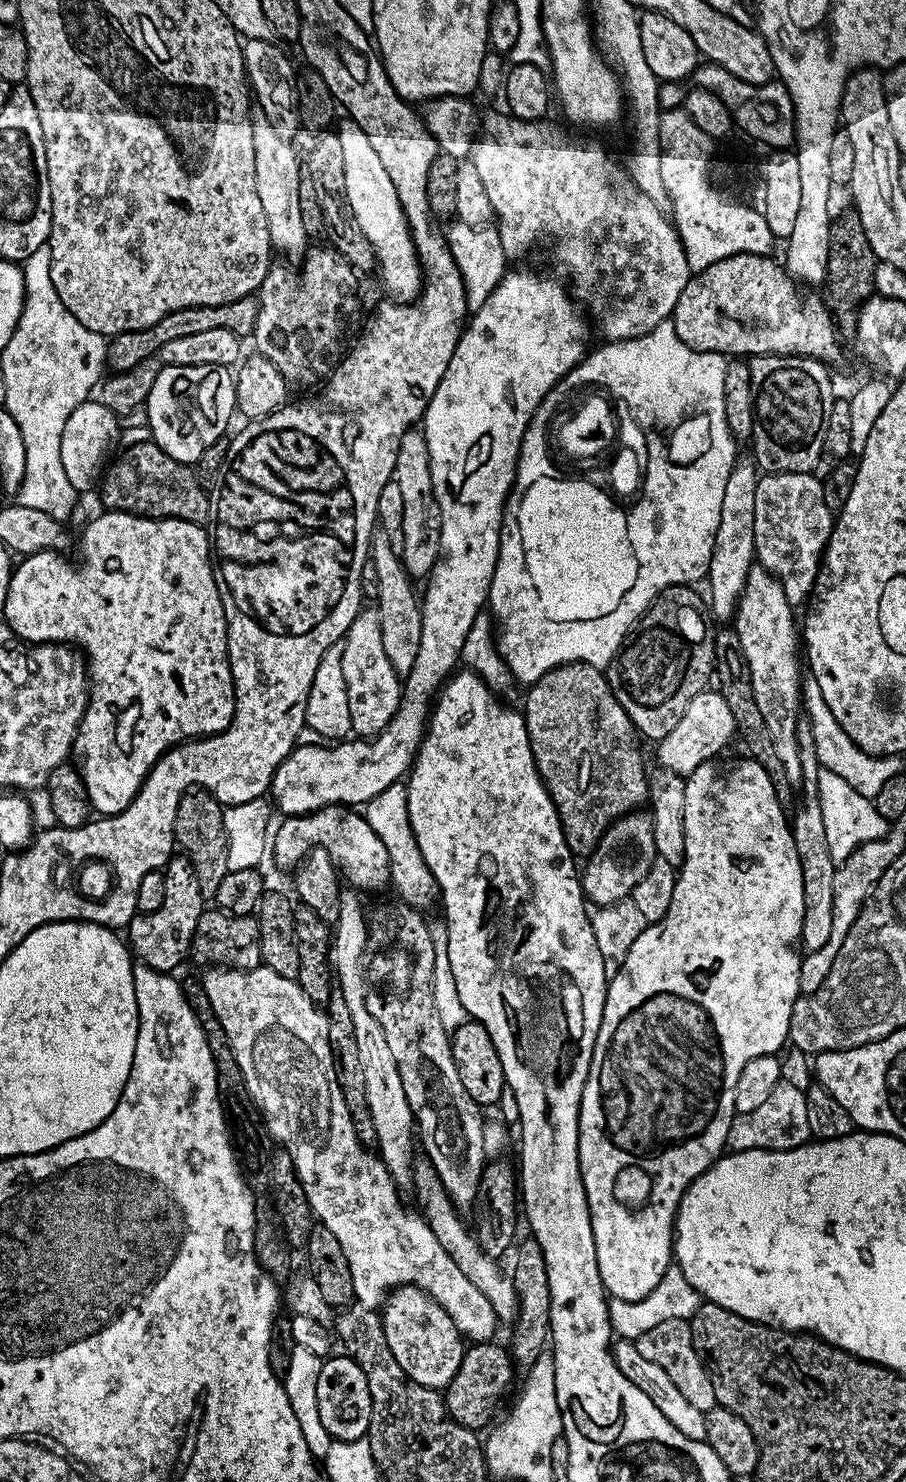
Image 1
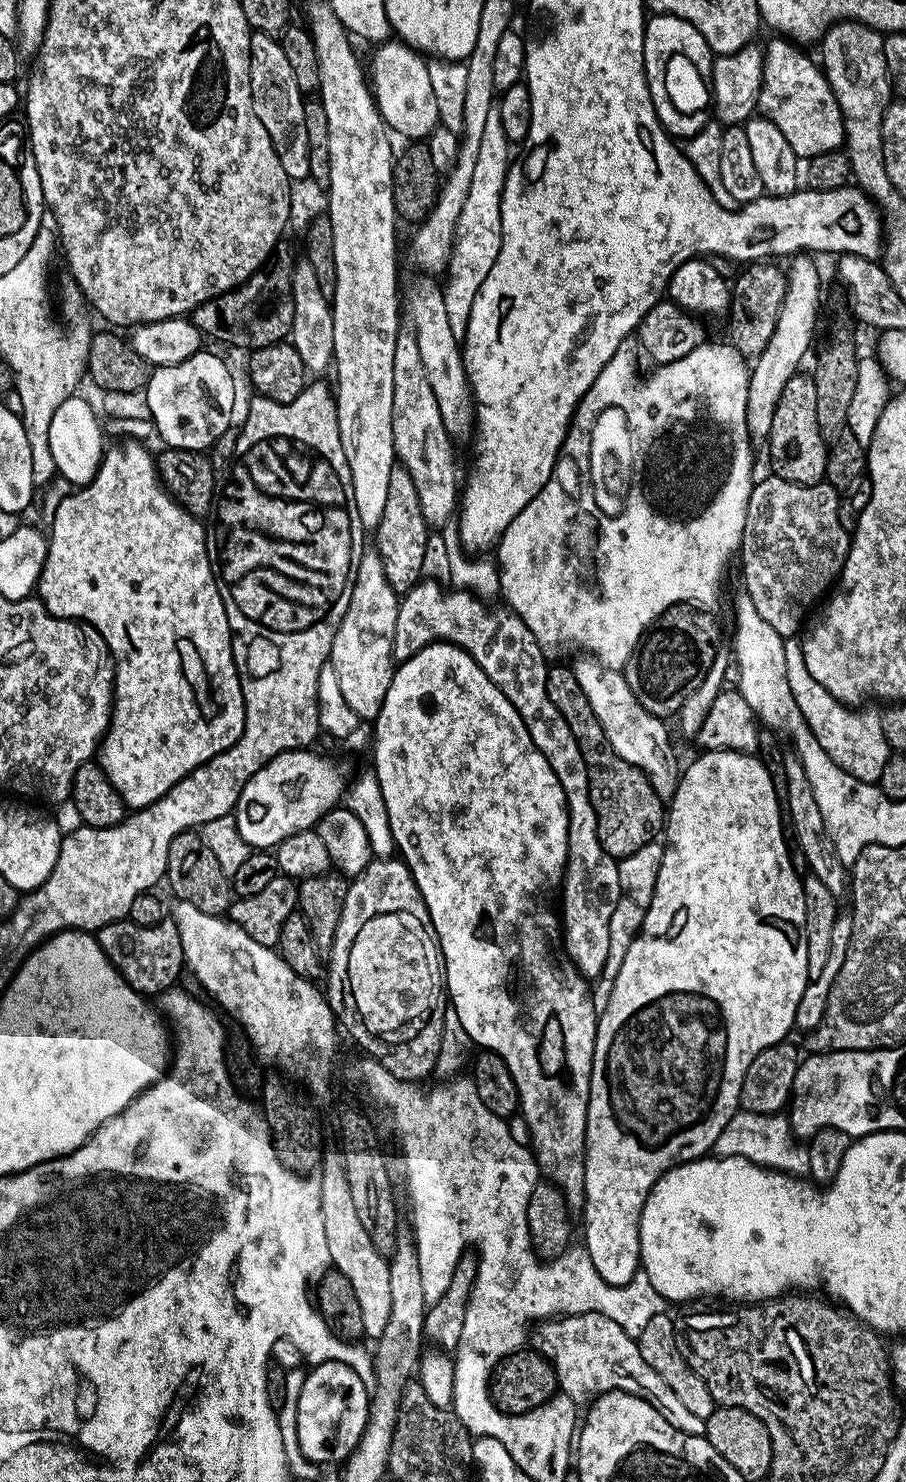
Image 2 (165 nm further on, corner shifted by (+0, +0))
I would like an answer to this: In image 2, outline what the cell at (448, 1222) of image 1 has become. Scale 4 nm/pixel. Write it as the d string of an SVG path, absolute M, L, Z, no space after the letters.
M583 1312L577 1316L548 1318L535 1325L534 1340L535 1336L535 1351L552 1362L559 1391L569 1396L577 1406L591 1405L593 1400L607 1392L629 1392L650 1402L650 1406L654 1406L670 1426L691 1436L703 1436L705 1421L686 1410L686 1405L676 1397L674 1390L670 1390L670 1386L650 1370L650 1366L646 1366L639 1343L608 1316L601 1312Z

